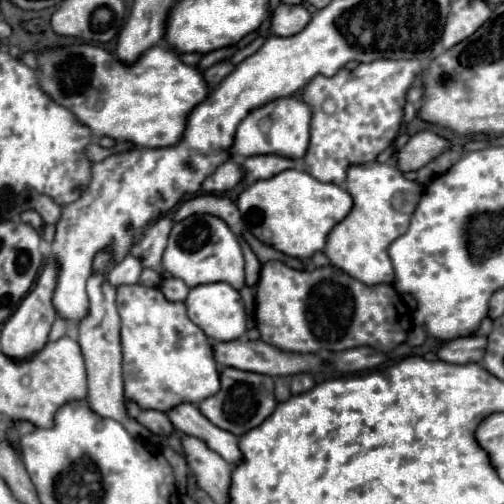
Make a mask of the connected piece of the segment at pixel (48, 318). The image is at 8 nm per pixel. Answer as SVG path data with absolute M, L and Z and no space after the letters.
M49 258L45 268L39 274L35 286L31 288L31 292L23 298L23 302L19 304L15 314L3 324L1 350L7 356L11 356L15 360L23 360L23 358L33 356L35 352L39 352L45 346L47 336L51 332L51 324L57 318L57 310L53 308L53 290L55 290L55 284L57 284L57 274L59 274L59 266L53 258Z

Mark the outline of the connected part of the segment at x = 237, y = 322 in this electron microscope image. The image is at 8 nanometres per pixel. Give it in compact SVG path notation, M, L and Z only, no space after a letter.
M217 282L217 284L201 284L189 290L189 296L185 300L187 304L187 312L193 324L197 324L207 338L217 340L217 342L227 342L227 340L237 340L245 334L247 326L245 326L245 308L241 302L239 292L225 284L225 282Z

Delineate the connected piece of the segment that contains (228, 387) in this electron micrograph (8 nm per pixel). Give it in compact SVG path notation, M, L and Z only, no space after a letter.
M223 368L219 374L221 388L217 394L201 400L199 410L205 418L209 418L217 428L227 430L235 436L243 436L251 428L259 426L277 406L273 400L273 378L255 372L243 372L237 368Z

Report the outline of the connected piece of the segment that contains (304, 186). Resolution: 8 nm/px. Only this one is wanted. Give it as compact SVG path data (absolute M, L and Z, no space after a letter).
M291 168L249 184L239 194L237 206L247 230L263 244L273 246L291 258L311 258L315 252L325 248L325 236L329 236L333 224L339 224L349 214L353 198L337 184L319 182L305 170Z

